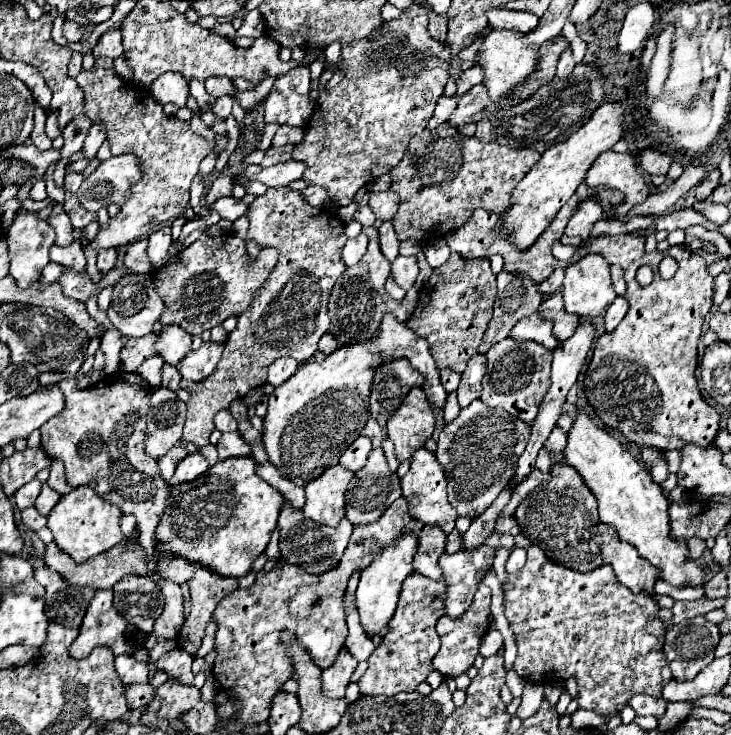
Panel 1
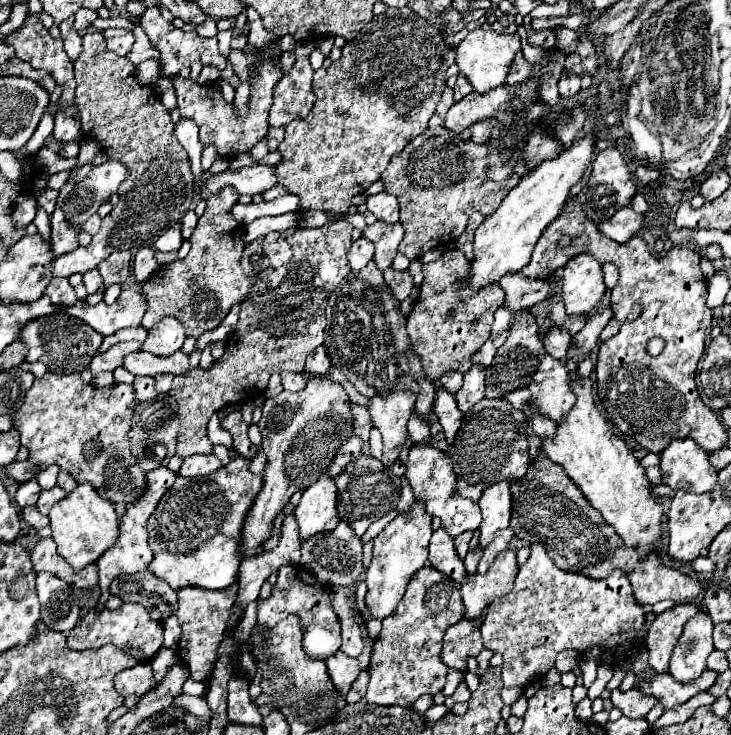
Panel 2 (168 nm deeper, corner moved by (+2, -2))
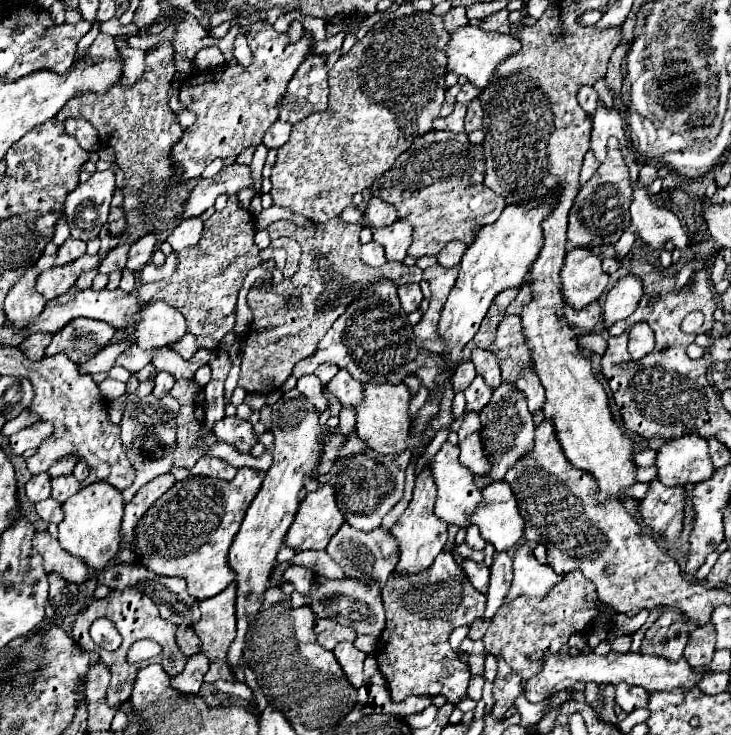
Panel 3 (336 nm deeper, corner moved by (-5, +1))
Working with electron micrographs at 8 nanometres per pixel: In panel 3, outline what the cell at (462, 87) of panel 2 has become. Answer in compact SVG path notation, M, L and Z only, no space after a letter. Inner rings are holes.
M466 83L466 85L460 89L460 93L458 93L458 103L468 105L468 103L472 103L478 95L480 95L480 89L476 89L472 83Z

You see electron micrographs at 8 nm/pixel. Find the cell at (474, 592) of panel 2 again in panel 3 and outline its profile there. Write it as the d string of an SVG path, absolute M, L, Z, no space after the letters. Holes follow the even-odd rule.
M520 545L514 557L514 581L512 587L504 599L504 603L510 603L516 597L542 597L550 591L550 587L558 585L564 575L554 573L554 569L546 563L538 563L534 553Z

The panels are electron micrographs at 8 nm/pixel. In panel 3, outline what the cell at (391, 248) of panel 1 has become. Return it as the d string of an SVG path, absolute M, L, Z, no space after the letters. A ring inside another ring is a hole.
M396 221L386 229L372 229L373 239L384 248L388 261L404 261L412 243L412 229L406 221Z

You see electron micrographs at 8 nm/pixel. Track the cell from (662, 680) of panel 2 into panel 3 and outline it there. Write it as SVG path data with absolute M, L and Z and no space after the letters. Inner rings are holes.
M560 651L560 653L554 653L554 655L546 655L546 659L542 661L542 669L538 671L538 675L532 675L526 685L524 685L524 697L530 701L530 703L538 703L538 701L544 701L548 699L550 695L558 693L558 691L564 691L564 689L570 689L574 685L574 681L596 681L598 685L606 685L606 683L622 683L626 681L628 685L638 685L638 687L644 687L646 691L654 693L654 691L672 691L676 687L696 687L698 685L698 679L702 675L692 671L690 665L684 659L680 657L678 661L666 661L666 659L651 655L640 655L640 653L616 653L616 651L610 651L606 655L596 655L596 653L590 653L590 655L570 655L568 651Z

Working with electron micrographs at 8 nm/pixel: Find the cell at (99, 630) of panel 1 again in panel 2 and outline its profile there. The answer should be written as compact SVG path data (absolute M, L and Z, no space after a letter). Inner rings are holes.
M167 466L163 468L157 468L157 470L151 470L147 472L147 492L133 504L127 506L127 514L121 518L121 524L119 524L119 540L113 548L109 548L99 560L97 560L97 566L99 566L99 588L101 588L101 596L99 596L99 602L95 606L97 612L101 612L105 608L105 602L109 600L111 582L115 578L121 578L121 576L129 576L129 574L137 574L137 572L143 572L149 568L151 564L151 546L149 546L149 534L147 534L147 520L149 516L155 512L161 496L167 492L167 488L175 482L177 474L171 472Z

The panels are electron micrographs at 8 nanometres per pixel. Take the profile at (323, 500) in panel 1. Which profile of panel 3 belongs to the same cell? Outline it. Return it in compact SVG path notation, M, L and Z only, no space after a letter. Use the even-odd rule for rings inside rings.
M322 485L300 501L284 545L296 553L306 549L326 549L328 541L342 527L342 523L344 515L336 507L334 489L330 485Z

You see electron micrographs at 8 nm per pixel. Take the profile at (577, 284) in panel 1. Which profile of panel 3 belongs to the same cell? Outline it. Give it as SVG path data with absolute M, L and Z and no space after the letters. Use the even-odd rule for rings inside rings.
M568 249L560 279L564 303L574 311L596 301L608 285L608 275L602 271L600 257L590 249Z

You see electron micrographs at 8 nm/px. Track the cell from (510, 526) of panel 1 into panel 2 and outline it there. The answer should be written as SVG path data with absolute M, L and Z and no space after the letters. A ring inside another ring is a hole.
M511 528L497 530L497 532L495 532L493 542L491 542L491 544L485 548L485 552L483 552L481 560L479 560L477 572L481 572L481 574L483 574L483 572L487 572L487 568L489 568L489 566L491 566L491 562L493 562L493 558L495 558L499 552L507 550L507 546L509 546L511 538L513 538L513 530L511 530Z

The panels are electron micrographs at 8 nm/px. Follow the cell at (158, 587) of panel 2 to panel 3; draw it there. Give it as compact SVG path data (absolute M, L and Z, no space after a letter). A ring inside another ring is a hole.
M136 563L136 565L114 565L114 567L108 567L106 571L100 571L96 579L98 579L98 583L102 583L102 585L106 585L110 589L138 587L144 595L148 595L158 605L160 615L164 619L172 621L174 625L188 625L188 627L192 627L200 619L198 601L188 593L186 579L180 579L180 577L160 577L160 575L152 573L150 569L146 569L140 563Z

